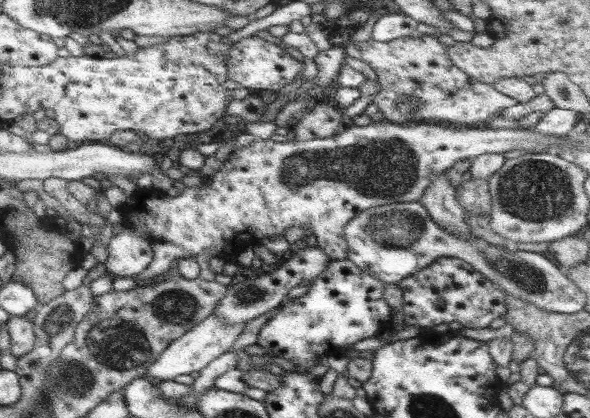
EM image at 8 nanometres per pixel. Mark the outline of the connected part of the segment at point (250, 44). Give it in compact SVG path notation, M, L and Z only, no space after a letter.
M246 36L231 44L227 52L229 60L226 65L226 79L234 81L250 92L260 90L279 90L291 84L299 72L303 72L304 64L289 56L281 45L276 45L257 36Z

